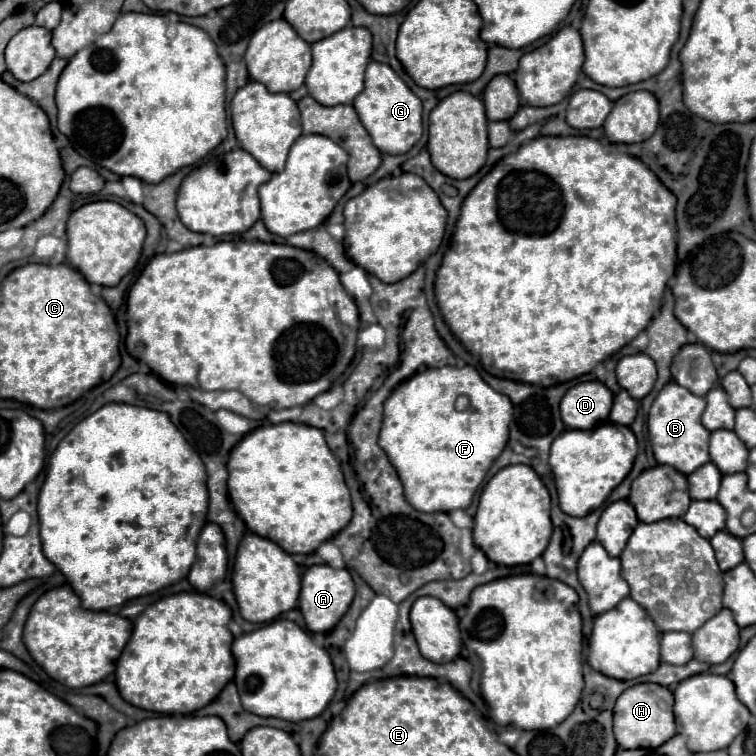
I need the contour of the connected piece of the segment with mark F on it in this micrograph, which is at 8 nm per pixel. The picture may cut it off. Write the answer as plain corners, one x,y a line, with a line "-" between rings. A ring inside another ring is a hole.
443,366
426,368
415,373
409,380
401,382
385,402
385,416
379,434
379,446
389,456
395,466
407,502
419,512
451,512
457,508
467,508
473,494
481,486
489,466
503,452
509,440
509,424
513,418
513,404
505,394
495,392
473,366
-
465,394
471,406
463,412
455,410
455,400

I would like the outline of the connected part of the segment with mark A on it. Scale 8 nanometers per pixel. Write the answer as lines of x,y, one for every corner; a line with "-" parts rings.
317,564
305,570
301,594
299,594
299,608
303,612
307,630
311,632
329,632
347,612
351,600
355,596
355,584
347,570
337,570
329,564

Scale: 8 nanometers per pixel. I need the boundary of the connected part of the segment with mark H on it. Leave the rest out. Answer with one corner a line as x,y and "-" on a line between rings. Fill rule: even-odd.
635,684
627,688
613,708
615,738
621,748
657,748
673,738
675,720
673,720
673,692
657,684

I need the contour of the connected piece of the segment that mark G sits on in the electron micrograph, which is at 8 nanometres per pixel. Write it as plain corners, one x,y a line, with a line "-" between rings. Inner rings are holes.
371,60
365,70
365,90
353,102
365,130
373,144
383,154
405,154
423,134
421,100
407,88
407,84
393,72
389,64

